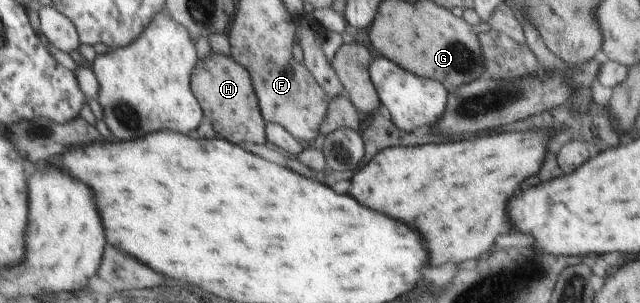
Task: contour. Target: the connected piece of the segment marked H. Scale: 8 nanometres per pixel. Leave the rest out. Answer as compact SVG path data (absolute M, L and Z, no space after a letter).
M214 53L194 66L190 76L190 91L199 106L202 106L204 118L210 122L217 137L231 144L264 145L265 122L261 116L257 96L253 92L252 80L246 68L238 65L229 54Z

